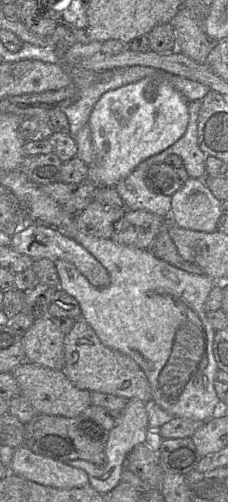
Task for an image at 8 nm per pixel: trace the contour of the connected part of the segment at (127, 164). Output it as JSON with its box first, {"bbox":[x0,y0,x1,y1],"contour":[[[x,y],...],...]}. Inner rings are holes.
{"bbox":[88,77,188,187],"contour":[[[151,77],[103,94],[88,122],[93,146],[88,179],[96,186],[115,187],[141,162],[173,145],[186,132],[188,103],[166,80]]]}

